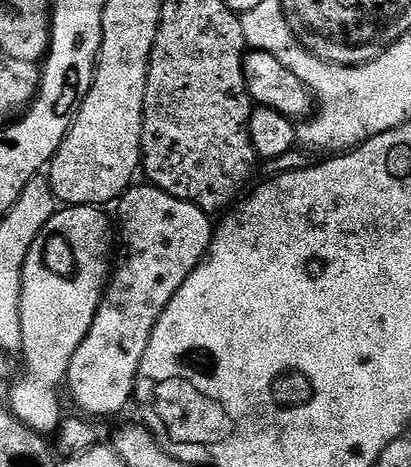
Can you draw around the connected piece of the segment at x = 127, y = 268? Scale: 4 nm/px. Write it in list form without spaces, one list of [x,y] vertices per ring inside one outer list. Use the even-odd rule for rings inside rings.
[[[138,183],[126,190],[117,202],[118,221],[116,217],[116,225],[122,228],[122,258],[117,258],[116,264],[112,269],[112,276],[107,284],[106,292],[102,295],[102,302],[96,311],[96,315],[92,319],[92,327],[88,331],[88,335],[84,335],[84,343],[80,343],[80,347],[76,347],[76,355],[72,355],[72,363],[66,372],[65,384],[70,385],[70,393],[74,396],[74,401],[79,405],[83,414],[89,415],[94,419],[102,419],[98,417],[110,417],[113,413],[118,413],[126,404],[131,404],[134,395],[134,384],[138,378],[140,371],[140,363],[144,351],[148,347],[148,339],[152,335],[152,331],[156,327],[156,323],[160,319],[160,315],[164,311],[164,307],[168,307],[168,303],[172,299],[172,295],[176,295],[176,291],[180,291],[180,287],[184,283],[184,279],[188,279],[188,275],[192,275],[194,268],[201,263],[206,257],[206,252],[210,250],[210,241],[214,237],[215,226],[210,225],[212,221],[211,214],[205,213],[200,207],[196,207],[190,201],[181,201],[172,195],[168,195],[164,190],[159,189],[157,185],[149,183]]]

